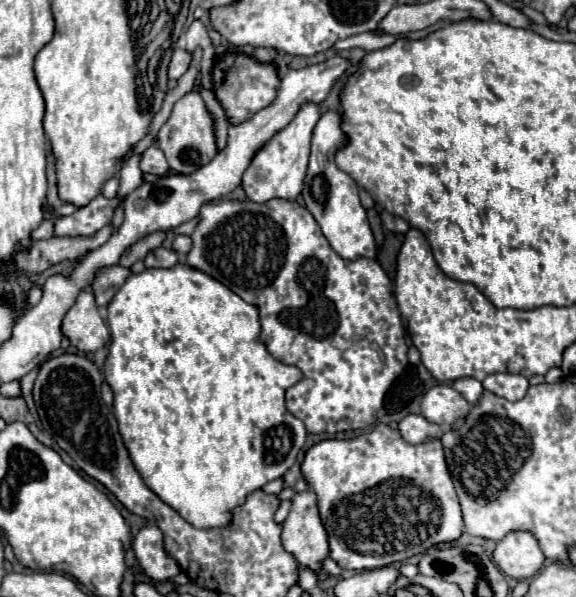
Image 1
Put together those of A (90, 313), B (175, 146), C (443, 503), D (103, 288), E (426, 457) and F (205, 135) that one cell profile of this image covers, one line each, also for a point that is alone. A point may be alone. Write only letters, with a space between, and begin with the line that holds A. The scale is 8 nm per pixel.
A
B F
C E
D

